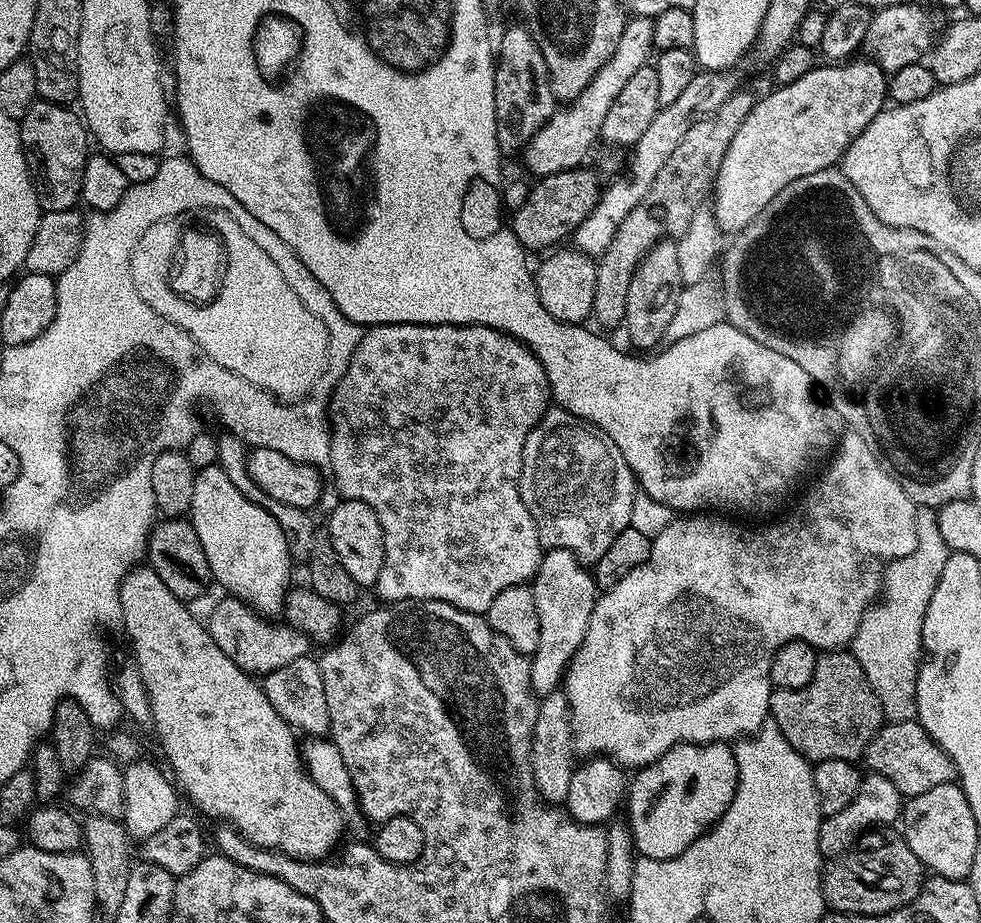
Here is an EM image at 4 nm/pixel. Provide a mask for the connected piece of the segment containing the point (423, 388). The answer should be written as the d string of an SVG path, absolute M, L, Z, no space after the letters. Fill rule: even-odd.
M377 324L369 327L365 331L363 338L358 342L358 346L348 363L348 369L345 370L343 383L335 396L336 398L329 403L328 408L330 431L332 433L330 438L330 473L332 472L333 478L336 479L336 488L341 492L339 495L343 499L366 502L366 506L370 506L370 510L374 510L374 514L378 514L378 522L382 526L382 534L384 535L384 561L382 562L382 570L378 574L374 588L375 591L380 591L381 601L441 600L447 604L458 606L467 612L484 614L487 613L490 602L494 602L494 598L498 598L498 594L502 590L506 590L510 586L528 584L531 581L542 559L542 545L538 538L538 530L534 526L534 518L530 518L530 510L526 510L526 506L520 500L520 471L522 470L526 438L537 427L536 423L543 418L544 411L547 410L548 404L550 405L550 393L548 391L548 379L544 373L543 366L541 366L538 358L525 344L521 344L519 340L516 340L513 336L506 335L504 332L499 332L486 326L478 326L477 324Z

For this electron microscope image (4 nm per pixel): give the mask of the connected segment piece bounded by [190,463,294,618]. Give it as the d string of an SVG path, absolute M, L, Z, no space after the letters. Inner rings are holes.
M217 463L197 471L190 519L202 550L206 550L213 581L220 583L227 595L236 596L261 615L279 617L284 611L284 593L294 567L282 526L262 506L250 502Z

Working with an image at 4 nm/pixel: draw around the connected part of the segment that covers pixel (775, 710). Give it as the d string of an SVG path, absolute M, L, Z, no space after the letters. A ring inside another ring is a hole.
M846 650L821 653L816 661L812 681L807 687L773 687L768 710L771 723L776 724L778 730L790 742L790 746L794 746L794 750L812 764L826 760L859 761L864 755L866 745L872 741L874 734L884 724L881 704L865 676L865 671L862 670L861 663L855 655Z

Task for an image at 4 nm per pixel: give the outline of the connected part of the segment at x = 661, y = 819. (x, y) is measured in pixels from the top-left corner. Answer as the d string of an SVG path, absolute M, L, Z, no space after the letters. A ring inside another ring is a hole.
M727 743L678 744L659 760L639 769L633 776L636 777L633 780L631 777L626 792L626 823L632 833L635 851L643 858L669 860L685 852L728 809L736 793L736 780L740 771L736 765L736 753Z

